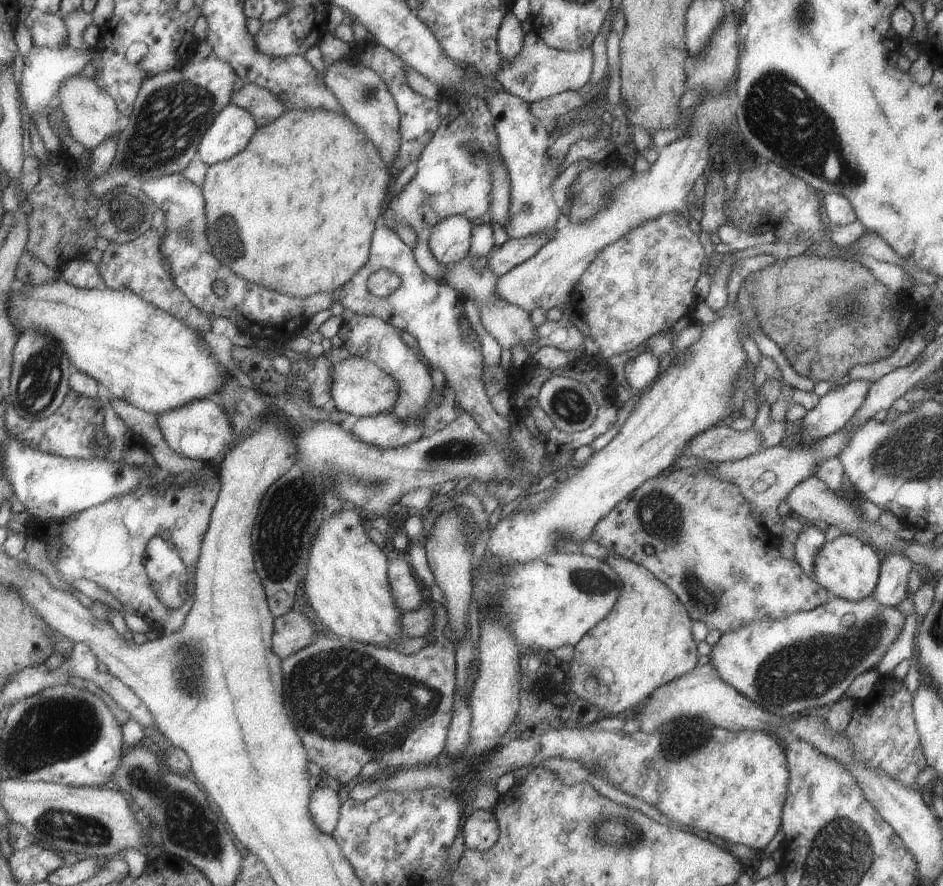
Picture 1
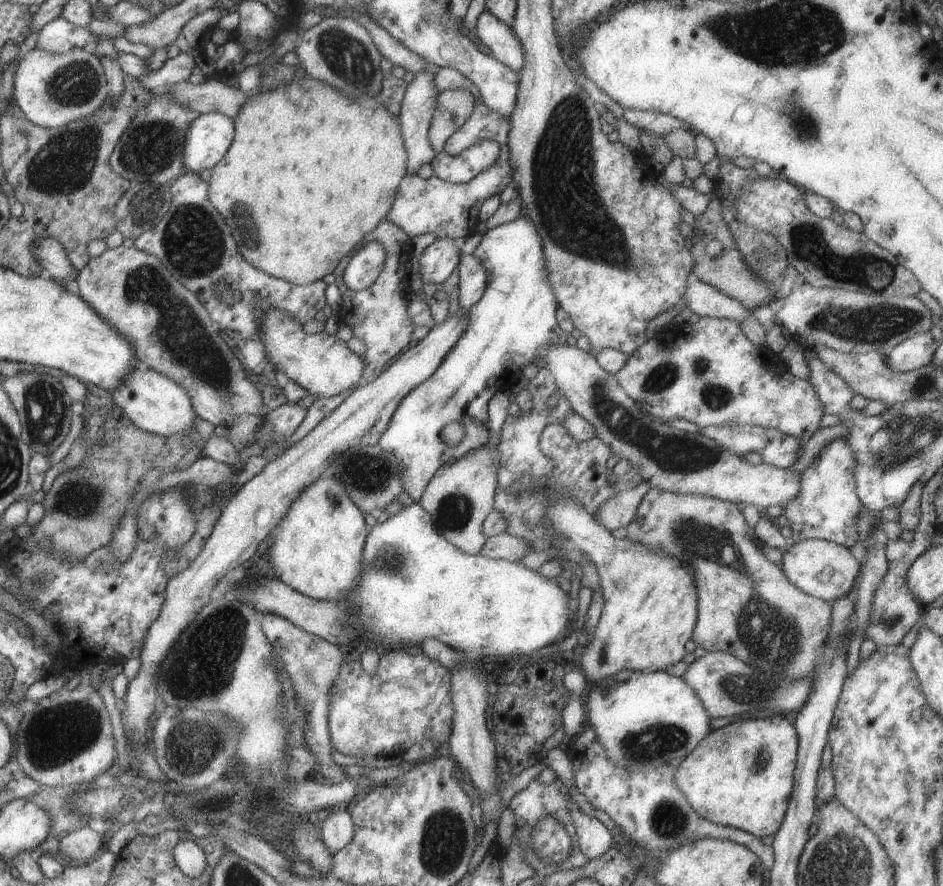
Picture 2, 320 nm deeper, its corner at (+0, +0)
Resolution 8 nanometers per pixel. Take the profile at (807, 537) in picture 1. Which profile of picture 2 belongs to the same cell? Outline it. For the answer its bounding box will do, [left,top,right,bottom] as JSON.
[779,437,865,548]

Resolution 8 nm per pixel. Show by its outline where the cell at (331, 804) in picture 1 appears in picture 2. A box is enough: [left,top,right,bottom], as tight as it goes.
[320,807,354,852]

